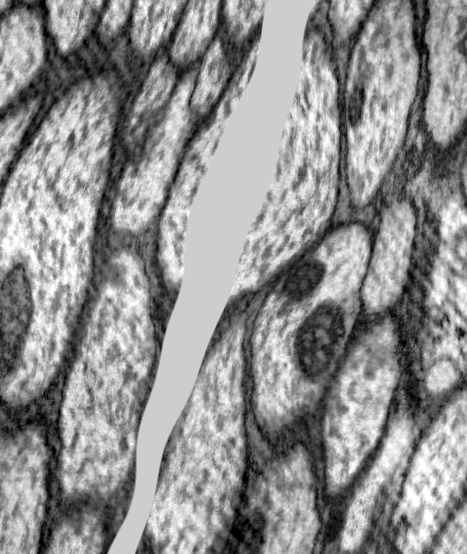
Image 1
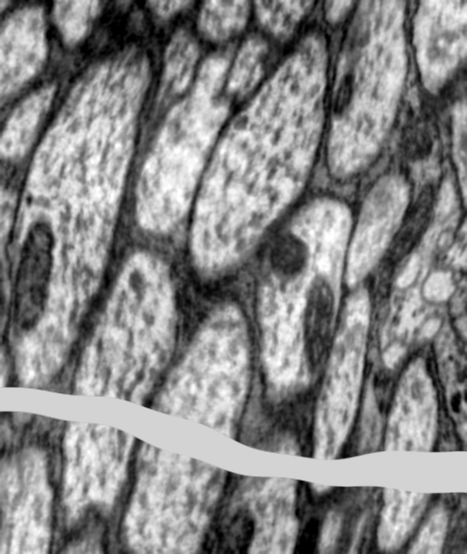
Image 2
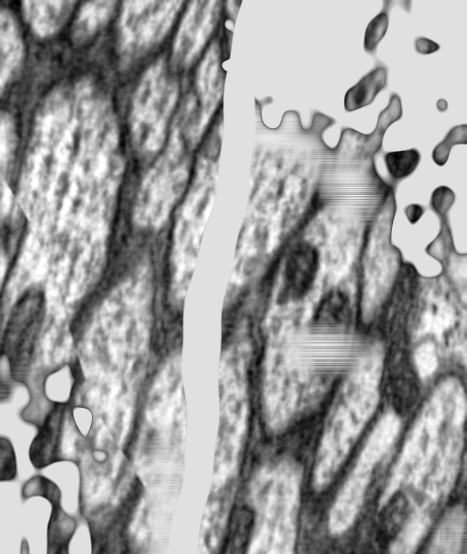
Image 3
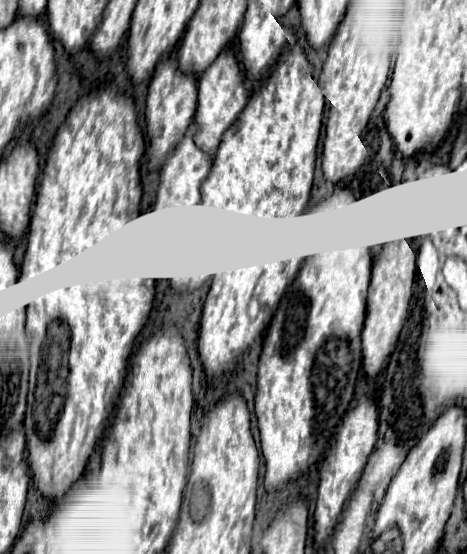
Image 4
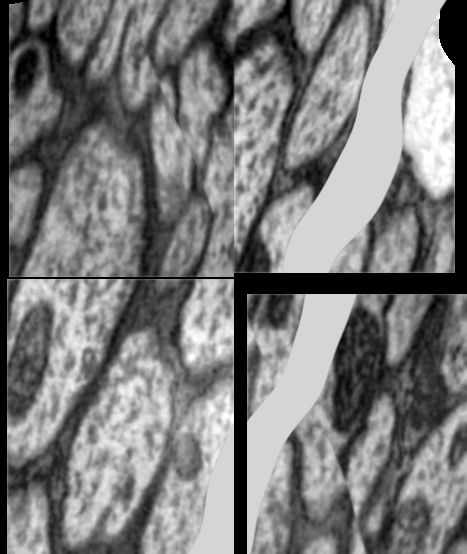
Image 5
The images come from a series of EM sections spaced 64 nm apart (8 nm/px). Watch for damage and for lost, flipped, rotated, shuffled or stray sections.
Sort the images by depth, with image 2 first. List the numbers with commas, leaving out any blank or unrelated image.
2, 1, 3, 4, 5

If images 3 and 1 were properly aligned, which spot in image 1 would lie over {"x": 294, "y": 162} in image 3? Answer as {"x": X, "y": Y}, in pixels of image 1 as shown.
{"x": 315, "y": 190}

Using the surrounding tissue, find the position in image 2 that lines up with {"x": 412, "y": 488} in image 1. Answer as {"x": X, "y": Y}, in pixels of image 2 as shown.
{"x": 389, "y": 495}

